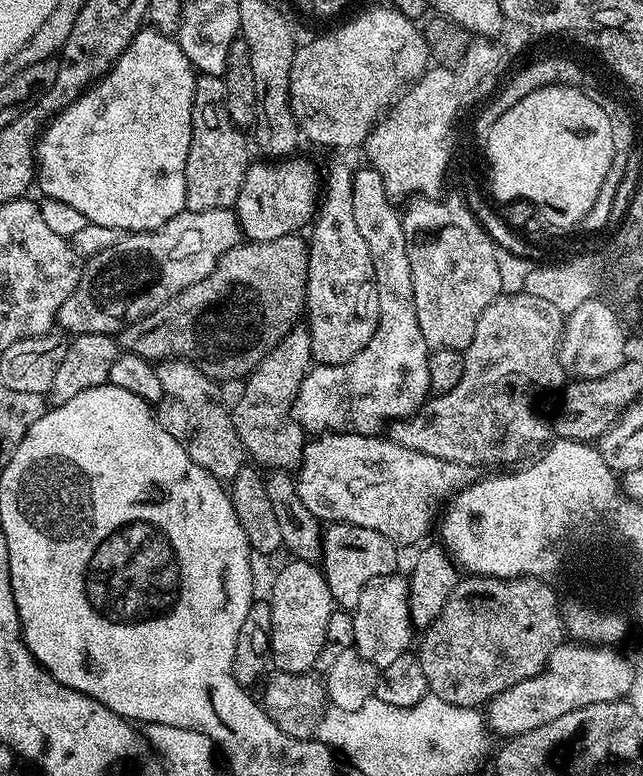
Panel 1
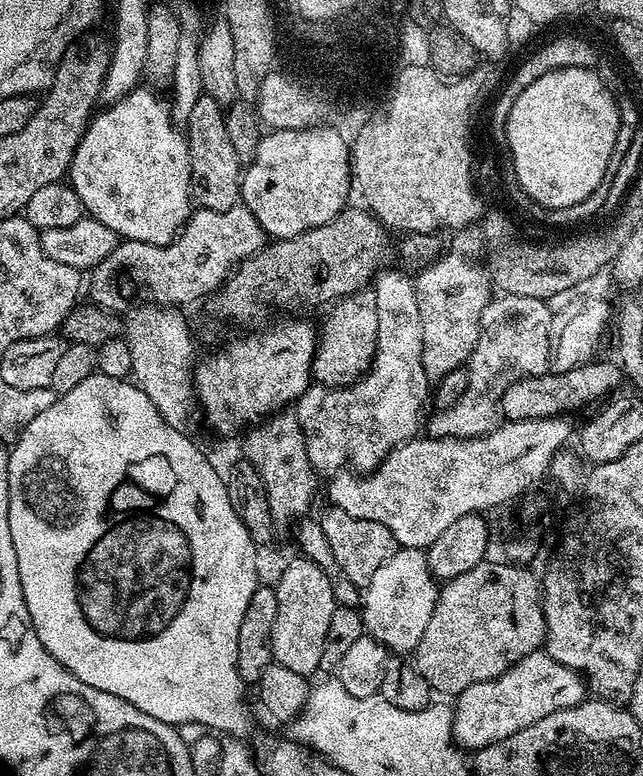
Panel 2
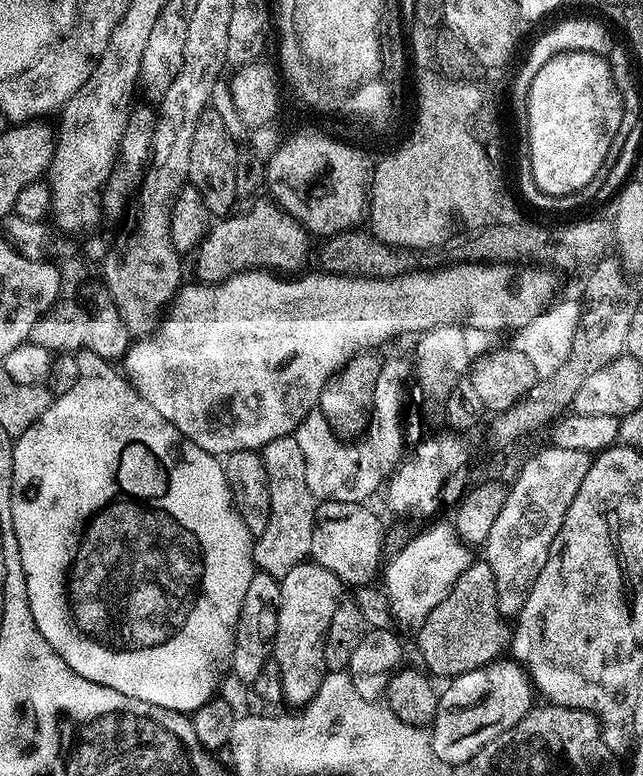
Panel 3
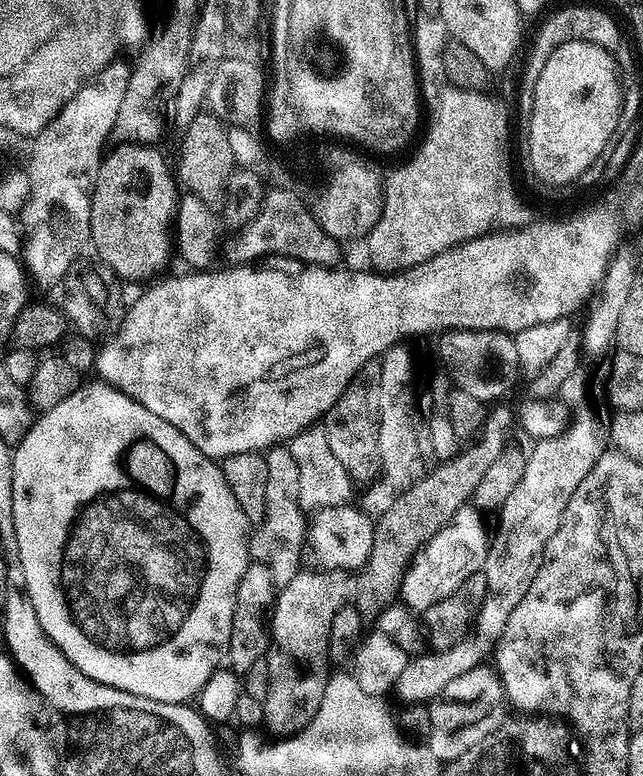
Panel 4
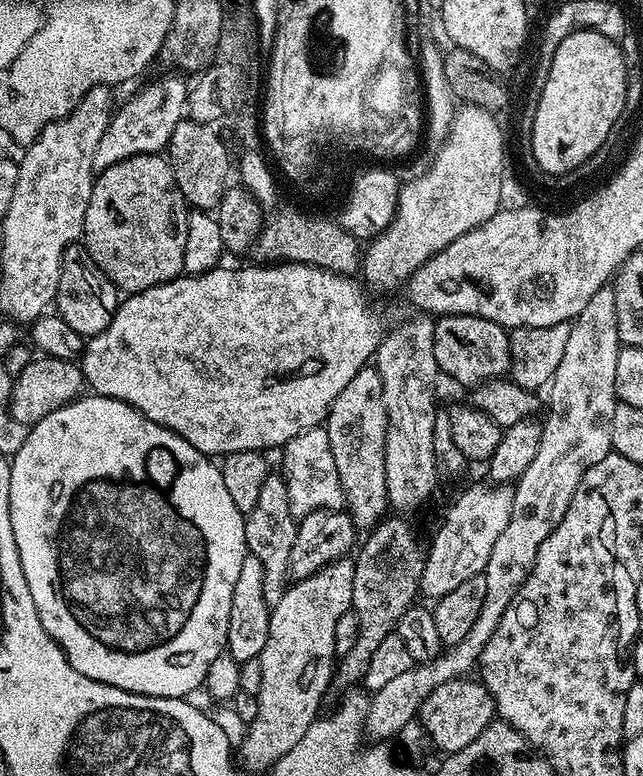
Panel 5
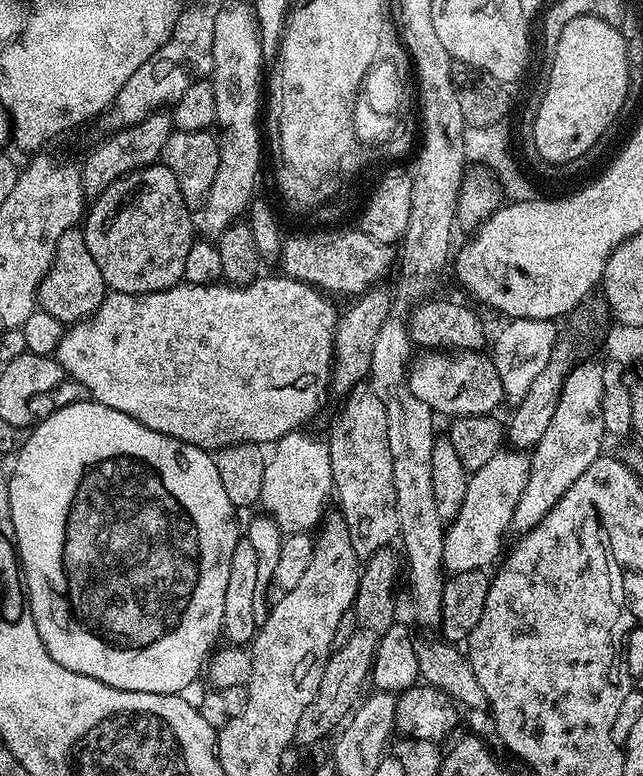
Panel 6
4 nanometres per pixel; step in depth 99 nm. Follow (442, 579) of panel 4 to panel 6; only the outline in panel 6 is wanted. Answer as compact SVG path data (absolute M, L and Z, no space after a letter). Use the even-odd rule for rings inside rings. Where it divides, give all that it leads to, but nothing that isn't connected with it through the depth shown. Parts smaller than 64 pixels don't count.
M502 450L494 454L494 458L490 458L490 462L482 466L482 470L469 475L465 500L458 510L456 520L447 527L444 536L442 560L445 573L488 570L492 563L497 563L500 539L503 538L504 531L509 531L512 511L514 506L518 506L520 495L524 493L529 469L529 457L523 451Z

